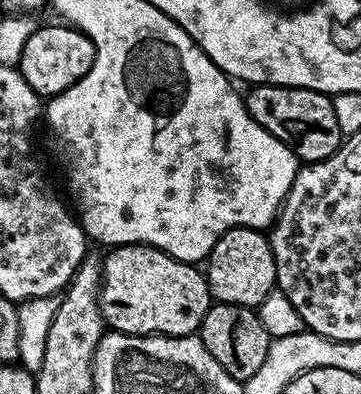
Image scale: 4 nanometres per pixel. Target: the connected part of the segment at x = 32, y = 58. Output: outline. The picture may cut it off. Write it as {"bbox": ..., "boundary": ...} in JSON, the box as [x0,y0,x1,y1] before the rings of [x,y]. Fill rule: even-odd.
{"bbox":[18,25,97,100],"boundary":[[[37,25],[30,40],[26,40],[26,48],[22,48],[22,60],[18,67],[20,75],[41,99],[47,100],[56,94],[66,92],[66,88],[82,80],[82,76],[86,76],[86,72],[90,72],[94,64],[97,43],[93,39],[91,42],[82,31],[75,30],[80,28],[72,26]]]}

